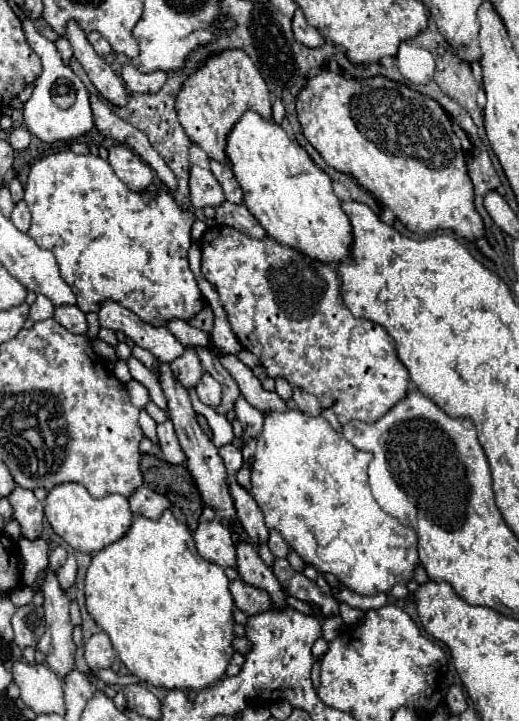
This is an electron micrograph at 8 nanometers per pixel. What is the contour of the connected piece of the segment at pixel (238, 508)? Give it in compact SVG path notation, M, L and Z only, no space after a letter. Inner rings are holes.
M237 482L229 484L229 490L231 490L231 496L233 496L237 520L239 520L241 528L243 528L243 532L247 534L247 538L251 542L265 544L267 538L269 538L269 530L267 530L267 526L263 522L263 512L259 510L253 496L249 494L249 490L245 490Z

